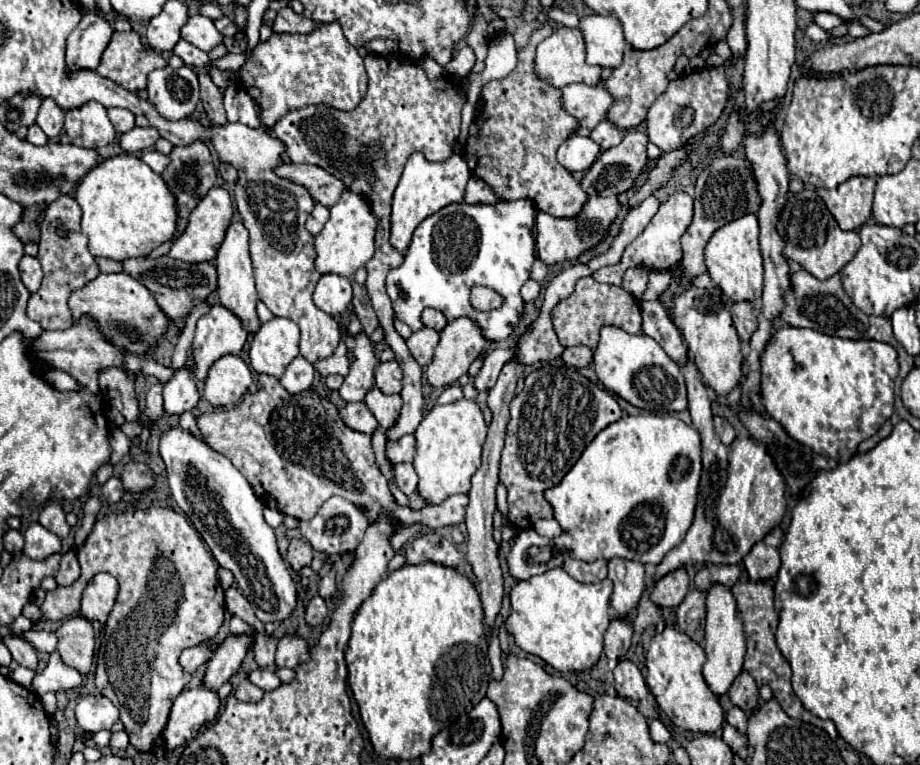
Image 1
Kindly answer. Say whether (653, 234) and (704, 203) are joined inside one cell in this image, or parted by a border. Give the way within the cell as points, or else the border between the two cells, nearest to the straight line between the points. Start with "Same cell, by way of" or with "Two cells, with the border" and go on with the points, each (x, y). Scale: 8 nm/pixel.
Two cells, with the border (680, 266), (680, 261), (682, 260), (681, 236), (691, 225), (694, 216), (694, 197), (692, 194)

